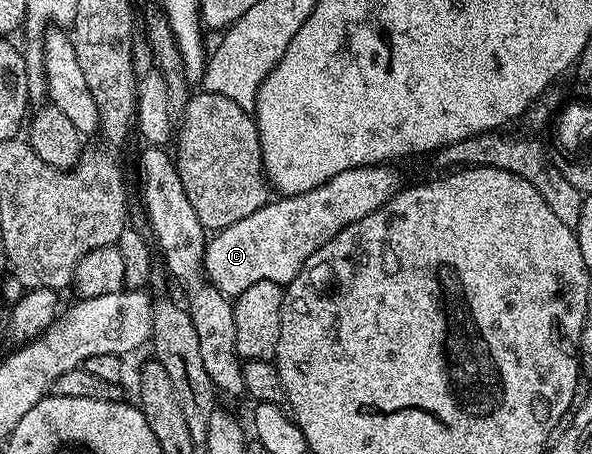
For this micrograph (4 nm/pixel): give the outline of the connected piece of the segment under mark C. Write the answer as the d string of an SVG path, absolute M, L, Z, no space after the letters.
M387 164L349 168L333 176L316 190L279 196L276 197L276 202L275 199L268 200L264 206L257 208L257 212L253 212L253 216L245 216L245 220L237 220L237 224L229 224L229 228L212 233L207 251L203 254L203 273L207 275L207 281L228 296L237 296L245 292L245 288L261 280L280 284L292 282L297 272L301 272L305 260L309 260L309 256L313 256L317 248L329 244L329 240L333 240L337 232L349 228L349 224L357 224L357 220L369 216L369 212L381 208L399 193L399 174L391 168Z

